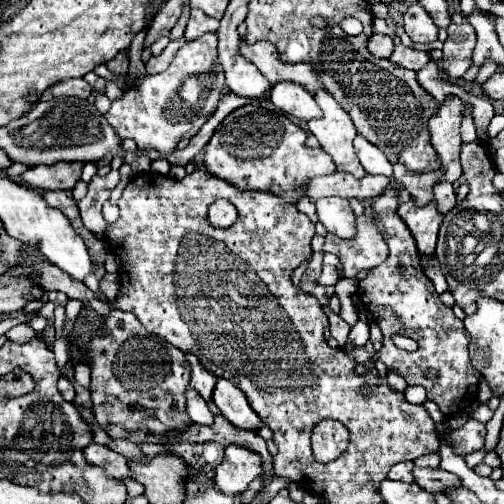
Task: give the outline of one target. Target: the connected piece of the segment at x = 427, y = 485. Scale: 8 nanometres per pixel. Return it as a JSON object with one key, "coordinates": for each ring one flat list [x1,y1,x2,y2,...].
{"coordinates":[[415,466,413,476,415,476,415,482,427,492,441,492,441,494,445,494,445,490,453,490,453,486,461,486,461,480,455,474,445,472,441,468,433,470,433,468,419,468,419,466]]}

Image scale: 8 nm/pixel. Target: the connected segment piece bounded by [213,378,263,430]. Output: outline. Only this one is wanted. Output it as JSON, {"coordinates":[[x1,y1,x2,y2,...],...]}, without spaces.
{"coordinates":[[219,378,217,380,217,388,213,392,213,402,217,404,217,408,223,412,223,416,237,428,243,430,259,430,263,428,261,418,253,412,253,408,249,406,245,394,229,380]]}

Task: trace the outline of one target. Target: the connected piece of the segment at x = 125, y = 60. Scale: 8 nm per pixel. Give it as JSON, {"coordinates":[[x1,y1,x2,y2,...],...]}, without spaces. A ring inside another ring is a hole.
{"coordinates":[[119,52,113,60,109,60,109,64,105,64,111,72,115,74,127,74,129,68,129,52]]}

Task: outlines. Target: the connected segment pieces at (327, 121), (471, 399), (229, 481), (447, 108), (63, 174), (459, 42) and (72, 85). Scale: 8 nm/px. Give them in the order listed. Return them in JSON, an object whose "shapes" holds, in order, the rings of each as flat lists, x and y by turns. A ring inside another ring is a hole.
{"shapes":[[[323,90,317,92,315,100,323,110,323,118,309,120,309,132,319,140,321,148,331,154,339,172,353,174,355,178,367,176,353,150,353,138,357,136,357,130,349,114,335,102,331,94,325,94]],[[391,186,391,192,385,192,379,198,373,198,375,224,383,232,385,242,389,244,389,258,381,266,373,268,357,284,357,294,359,294,361,302,363,302,363,306,371,312,371,316,375,316,373,320,379,324,379,328,383,332,383,348,379,350,379,360,387,368,395,368,407,380,409,386,423,386,427,390,427,398,433,400,445,416,451,416,455,412,467,412,477,400,477,384,479,384,479,378,481,378,481,374,473,368,473,364,469,360,469,352,467,352,471,336,463,328,463,322,453,314,453,310,439,300,439,294,433,290,433,284,429,282,429,278,425,278,423,268,419,264,419,252,417,252,417,246,415,246,415,240,411,236,411,230,405,226,405,222,397,214,397,206,399,206,399,190,395,186],[393,334,401,334,401,336,413,338,419,344,419,348,415,352,399,350,391,342],[427,368,435,368,439,372,437,382,431,382,431,380,427,380,423,376,423,372]],[[227,446,223,462,215,468,215,484,225,494,241,494,261,474,261,456,243,446]],[[447,96,445,102,439,108,439,114,435,114,429,120,431,128,431,144,435,146,441,168,445,168,445,176,441,180,445,182,457,182,461,178,461,120,463,120,463,108,465,102,457,96]],[[57,162,51,166,33,166,21,180,39,190,73,190,81,180,85,162]],[[469,22,451,24,447,28,449,38,443,44,443,64,441,68,449,78,461,78,471,66,471,54,475,48,475,30]],[[73,78,73,80,65,80,59,82,51,88,53,96,79,96,79,98,87,98,91,94,91,86,83,80,83,78]]]}

